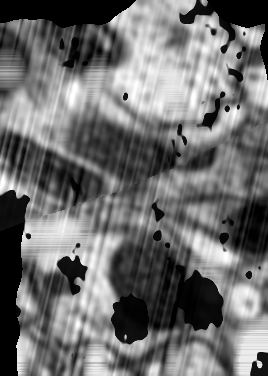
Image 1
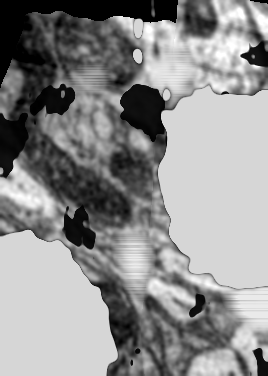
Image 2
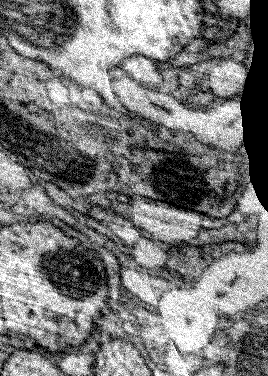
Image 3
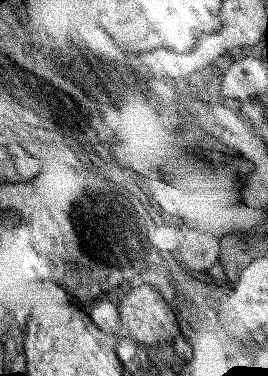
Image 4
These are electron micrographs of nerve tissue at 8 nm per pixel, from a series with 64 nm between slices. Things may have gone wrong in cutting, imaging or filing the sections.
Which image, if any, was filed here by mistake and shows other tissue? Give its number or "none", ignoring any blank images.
none

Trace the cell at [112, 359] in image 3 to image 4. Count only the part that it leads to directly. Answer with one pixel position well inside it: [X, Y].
[146, 319]

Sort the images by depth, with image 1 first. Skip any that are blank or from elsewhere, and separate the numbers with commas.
1, 4, 2, 3

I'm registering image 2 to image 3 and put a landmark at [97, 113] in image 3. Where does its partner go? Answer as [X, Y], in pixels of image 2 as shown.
[143, 158]

